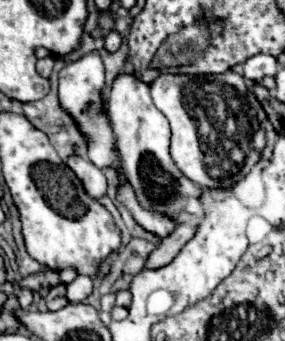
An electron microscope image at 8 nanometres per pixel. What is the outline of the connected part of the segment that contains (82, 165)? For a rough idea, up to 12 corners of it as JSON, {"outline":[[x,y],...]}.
{"outline":[[82,156],[66,164],[80,176],[90,196],[106,194],[106,178],[100,168]]}

